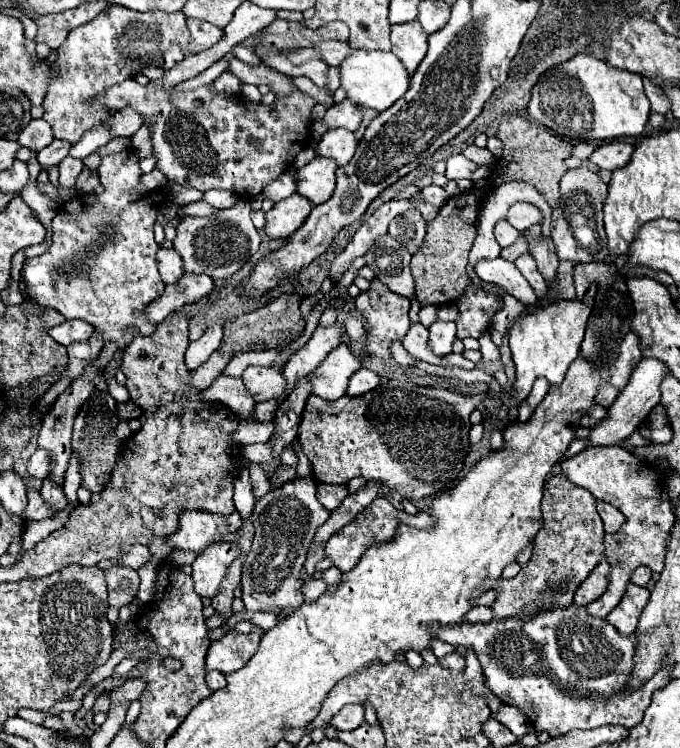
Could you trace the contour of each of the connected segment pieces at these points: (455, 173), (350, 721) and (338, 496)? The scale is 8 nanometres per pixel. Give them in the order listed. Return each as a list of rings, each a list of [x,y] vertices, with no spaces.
[[[452,155],[446,161],[446,177],[448,179],[472,179],[472,173],[476,171],[476,163],[466,159],[464,155]]]
[[[344,705],[344,709],[338,711],[330,721],[330,725],[338,731],[352,731],[362,723],[364,723],[364,707],[362,705]]]
[[[320,482],[316,485],[316,496],[328,511],[334,511],[336,507],[340,507],[340,503],[344,501],[346,495],[348,495],[347,485],[331,485]]]

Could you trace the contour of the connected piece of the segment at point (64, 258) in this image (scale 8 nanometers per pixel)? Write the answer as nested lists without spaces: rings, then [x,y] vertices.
[[[126,149],[126,151],[120,151],[120,153],[116,153],[116,155],[104,157],[104,159],[102,159],[102,165],[100,165],[100,169],[98,169],[98,173],[100,173],[100,183],[102,183],[104,191],[102,191],[100,195],[98,195],[98,193],[78,195],[78,197],[70,199],[70,201],[58,211],[58,215],[56,215],[54,221],[52,221],[52,247],[50,247],[44,255],[24,261],[24,265],[22,265],[22,279],[24,279],[24,283],[26,283],[26,293],[28,293],[28,297],[30,297],[32,301],[36,301],[36,303],[42,305],[42,307],[52,307],[52,309],[60,311],[66,319],[82,319],[82,321],[88,321],[90,325],[94,325],[96,331],[100,331],[100,333],[104,335],[104,341],[116,341],[118,347],[124,349],[126,341],[130,341],[130,333],[126,333],[128,327],[138,327],[142,335],[150,335],[152,329],[156,327],[154,323],[150,323],[150,321],[144,317],[142,309],[144,309],[154,297],[158,297],[158,295],[162,293],[162,287],[164,287],[164,283],[162,283],[162,279],[160,279],[160,273],[158,273],[158,267],[156,267],[156,249],[158,249],[160,245],[154,241],[152,225],[154,225],[158,207],[160,207],[160,203],[162,203],[166,197],[164,197],[162,191],[138,191],[138,183],[140,183],[142,171],[140,171],[140,167],[138,167],[138,157],[136,157],[134,149]]]

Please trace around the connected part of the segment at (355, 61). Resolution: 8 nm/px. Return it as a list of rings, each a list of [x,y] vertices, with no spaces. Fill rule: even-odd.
[[[352,49],[350,57],[346,57],[346,61],[340,65],[340,77],[348,99],[356,101],[358,105],[372,107],[376,111],[392,107],[410,87],[410,73],[404,69],[400,59],[390,51]]]

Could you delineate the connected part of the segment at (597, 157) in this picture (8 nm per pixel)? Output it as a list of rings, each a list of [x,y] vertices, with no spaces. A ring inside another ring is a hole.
[[[610,141],[610,143],[602,143],[596,147],[596,151],[590,155],[590,161],[594,165],[598,165],[600,169],[620,169],[624,167],[630,157],[632,157],[632,145],[626,141]]]

